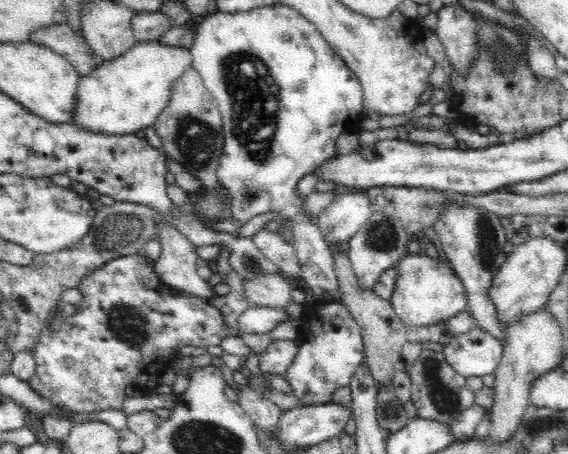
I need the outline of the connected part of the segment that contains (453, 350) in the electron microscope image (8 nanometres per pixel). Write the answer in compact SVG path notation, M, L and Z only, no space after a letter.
M476 326L443 345L443 353L451 369L465 378L495 374L503 360L502 343Z

